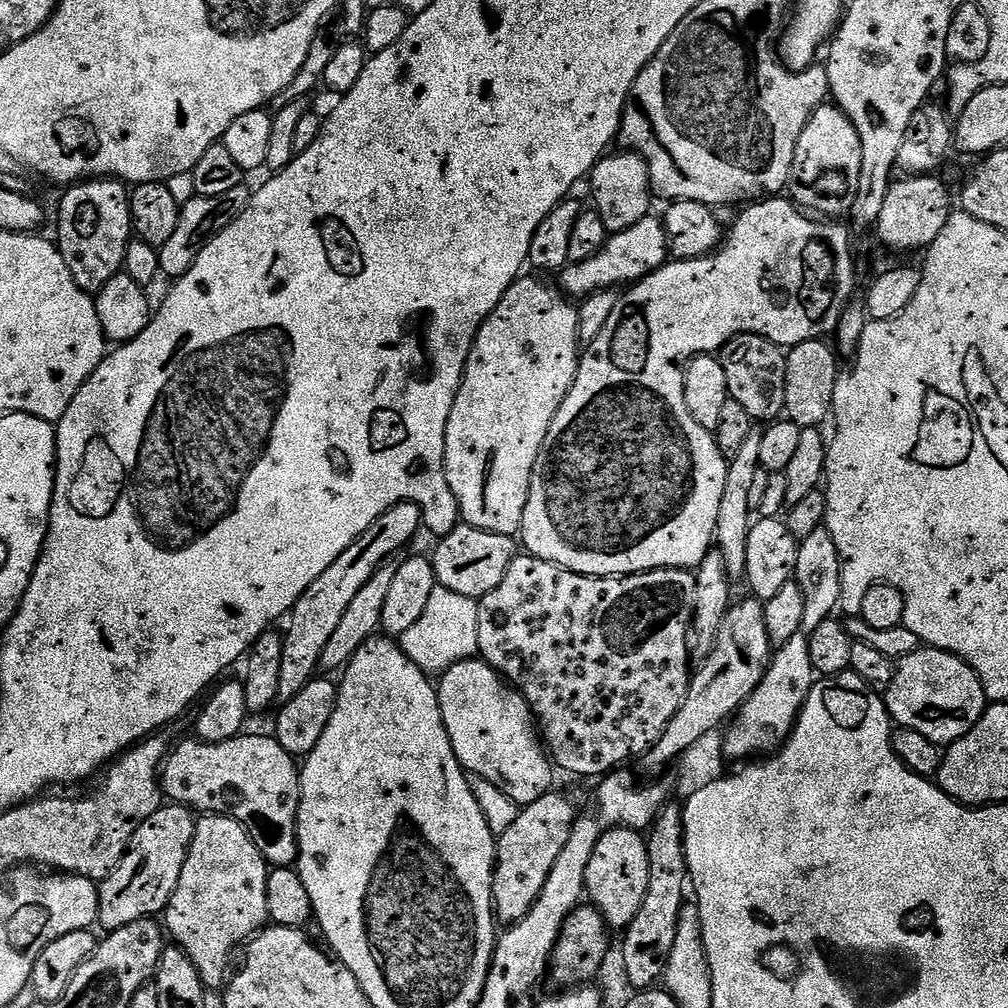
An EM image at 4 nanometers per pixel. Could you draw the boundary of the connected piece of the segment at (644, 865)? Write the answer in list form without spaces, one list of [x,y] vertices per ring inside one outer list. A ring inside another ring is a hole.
[[[610,828],[598,838],[598,846],[594,846],[594,854],[590,854],[590,866],[586,866],[584,886],[587,899],[599,910],[609,929],[626,930],[634,918],[638,918],[648,893],[651,869],[648,841],[637,829]]]

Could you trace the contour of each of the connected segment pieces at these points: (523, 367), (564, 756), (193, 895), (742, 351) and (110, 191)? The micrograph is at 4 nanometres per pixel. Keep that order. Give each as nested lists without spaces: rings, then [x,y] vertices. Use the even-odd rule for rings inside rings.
[[[521,278],[514,281],[510,290],[498,302],[498,306],[482,322],[482,326],[476,335],[474,346],[468,355],[468,361],[464,367],[464,377],[460,383],[458,394],[454,398],[454,406],[450,410],[450,418],[446,422],[446,446],[444,447],[444,473],[446,482],[450,482],[450,490],[460,507],[460,514],[463,523],[478,530],[486,530],[490,534],[502,534],[503,536],[515,537],[522,526],[522,514],[526,510],[526,502],[530,494],[530,482],[532,481],[532,471],[538,462],[538,454],[546,442],[546,434],[570,390],[574,386],[576,371],[580,368],[580,357],[582,355],[582,345],[578,334],[578,318],[580,317],[577,305],[563,291],[551,288],[548,284],[543,284],[540,280],[527,280]]]
[[[517,555],[506,570],[506,578],[490,594],[478,601],[478,646],[479,655],[485,664],[499,672],[507,683],[515,686],[523,696],[533,717],[538,721],[538,731],[546,745],[546,751],[555,767],[572,776],[596,776],[619,769],[627,760],[643,757],[666,730],[670,718],[678,714],[682,702],[688,693],[690,683],[690,637],[692,636],[692,619],[696,609],[694,590],[696,589],[695,571],[687,568],[659,568],[653,572],[637,572],[635,576],[619,578],[597,578],[583,576],[577,572],[566,572],[537,556]]]
[[[204,814],[197,819],[194,838],[186,854],[186,866],[182,866],[182,878],[178,878],[178,890],[174,890],[162,913],[162,920],[171,943],[188,955],[190,962],[194,964],[194,970],[198,970],[205,989],[220,990],[225,987],[230,976],[228,963],[231,962],[236,947],[239,944],[247,945],[269,923],[266,902],[269,871],[270,866],[264,860],[264,855],[260,853],[258,846],[254,846],[252,837],[245,828],[234,818]]]
[[[737,336],[725,344],[722,363],[726,370],[726,386],[731,399],[744,407],[753,422],[775,422],[785,415],[786,362],[785,349],[765,336]],[[725,355],[725,356],[724,356]]]
[[[111,178],[86,180],[71,185],[68,192],[60,200],[60,217],[56,220],[55,243],[60,249],[62,258],[66,258],[66,266],[70,266],[70,274],[74,282],[83,292],[95,294],[102,291],[110,278],[121,275],[125,267],[128,244],[134,240],[132,215],[130,214],[130,192],[121,181]]]

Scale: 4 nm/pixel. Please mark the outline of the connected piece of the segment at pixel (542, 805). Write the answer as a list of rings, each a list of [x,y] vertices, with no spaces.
[[[553,790],[538,802],[523,805],[510,826],[496,837],[496,867],[492,873],[492,910],[501,925],[511,926],[522,922],[530,914],[530,906],[538,902],[558,854],[570,842],[572,828],[576,825],[578,809],[563,796],[559,790]]]

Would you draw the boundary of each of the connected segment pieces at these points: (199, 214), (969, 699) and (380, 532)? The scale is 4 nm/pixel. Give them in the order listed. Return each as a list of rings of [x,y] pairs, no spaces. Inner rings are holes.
[[[247,183],[239,184],[234,190],[217,196],[198,196],[190,198],[190,202],[180,205],[180,217],[174,235],[162,246],[159,251],[160,271],[164,276],[179,278],[188,273],[194,262],[200,257],[200,251],[215,238],[230,222],[234,222],[246,210],[252,200],[253,189]]]
[[[927,646],[898,661],[894,682],[890,682],[890,690],[883,697],[889,716],[901,729],[917,731],[939,746],[970,734],[990,703],[983,682],[961,656]]]
[[[395,504],[390,510],[386,510],[386,514],[382,514],[382,518],[378,518],[369,526],[365,532],[358,537],[353,544],[343,552],[339,558],[322,573],[309,588],[302,594],[302,598],[298,598],[298,602],[292,607],[290,613],[290,621],[288,632],[283,633],[284,649],[282,650],[282,678],[280,679],[280,700],[285,701],[294,698],[294,694],[298,694],[298,690],[302,690],[302,686],[306,686],[317,675],[320,659],[322,658],[322,650],[326,650],[326,642],[330,642],[330,638],[334,634],[334,630],[338,630],[339,624],[342,622],[342,614],[346,614],[350,602],[358,594],[358,590],[362,590],[362,586],[366,586],[374,578],[374,574],[380,570],[383,564],[389,563],[393,559],[395,552],[400,552],[412,539],[416,536],[416,531],[421,531],[422,513],[416,504]]]

